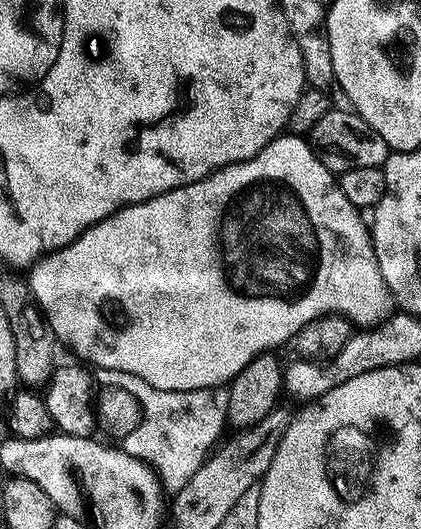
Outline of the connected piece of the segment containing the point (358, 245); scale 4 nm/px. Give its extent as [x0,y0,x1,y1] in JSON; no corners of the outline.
[27,134,395,392]

